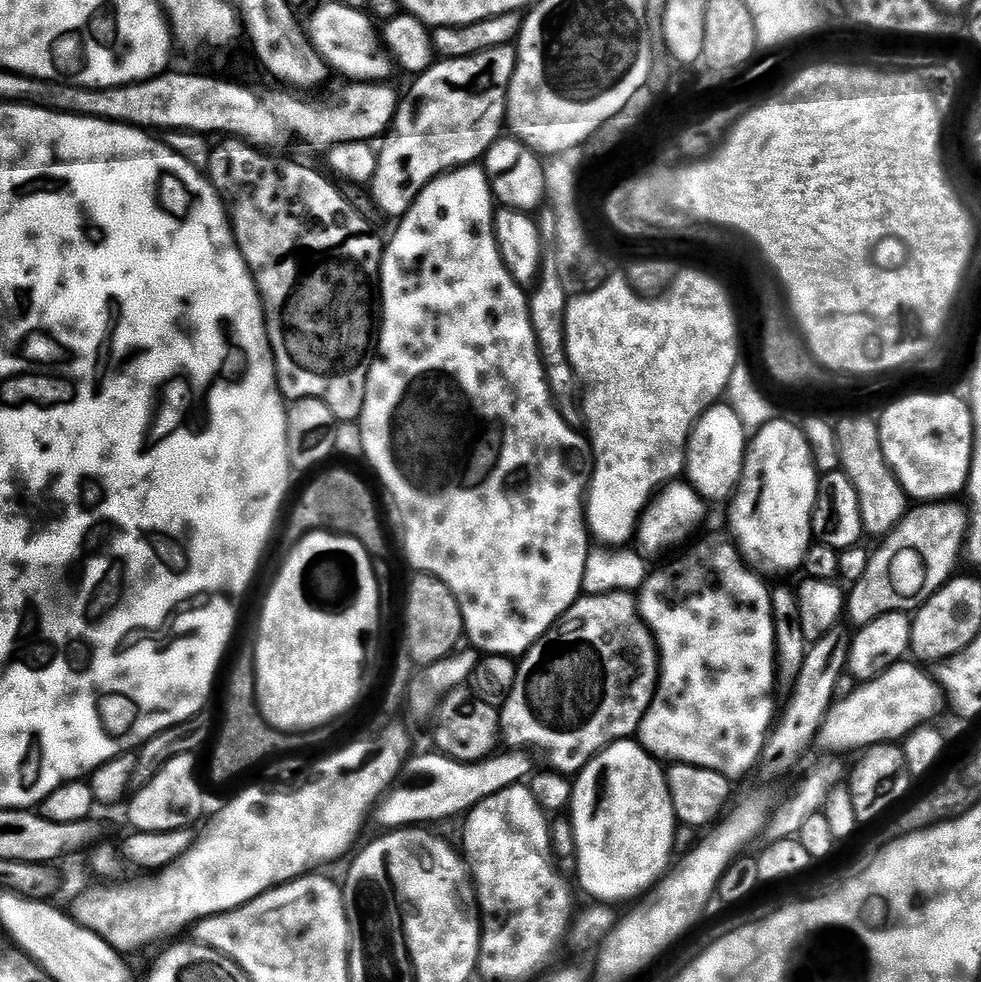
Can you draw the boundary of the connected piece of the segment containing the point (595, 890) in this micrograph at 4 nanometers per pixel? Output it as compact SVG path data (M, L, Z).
M635 739L609 744L579 772L572 784L571 812L573 838L576 840L574 865L581 886L592 895L589 897L593 901L617 902L636 896L655 885L669 869L678 821L670 802L668 778L661 761L651 756Z

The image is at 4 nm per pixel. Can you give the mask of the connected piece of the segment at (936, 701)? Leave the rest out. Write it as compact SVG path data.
M901 662L890 666L878 678L861 683L854 690L854 694L850 694L850 698L836 700L820 728L819 747L828 748L824 750L832 754L843 754L842 752L846 751L847 748L866 750L874 744L903 741L914 729L931 725L935 721L932 719L943 710L944 702L946 706L946 693L929 673L928 677L920 669L923 667L919 663L908 663Z

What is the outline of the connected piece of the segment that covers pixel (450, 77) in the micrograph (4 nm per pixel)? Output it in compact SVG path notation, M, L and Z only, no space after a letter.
M512 44L494 46L469 56L440 58L432 67L415 77L412 89L403 93L396 116L379 145L376 158L376 173L370 185L372 200L384 216L405 216L418 194L432 180L455 168L472 166L488 153L493 142L500 139L506 128L508 115L508 87L516 69L516 49Z

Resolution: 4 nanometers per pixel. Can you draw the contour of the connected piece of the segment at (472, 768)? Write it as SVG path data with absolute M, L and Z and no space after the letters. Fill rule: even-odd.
M432 750L429 756L413 755L405 762L396 783L375 805L374 818L376 814L381 829L395 830L409 826L432 826L435 820L448 820L451 816L463 817L478 802L529 779L530 766L525 753L520 750L502 752L472 764L454 760L436 750Z

